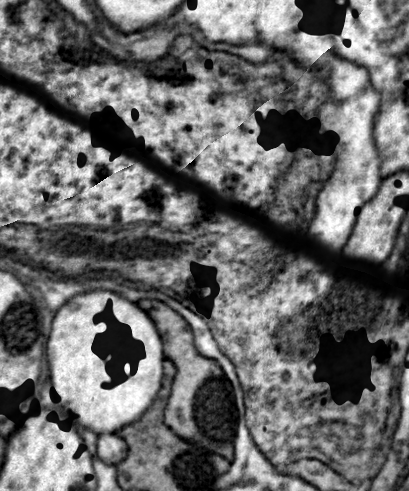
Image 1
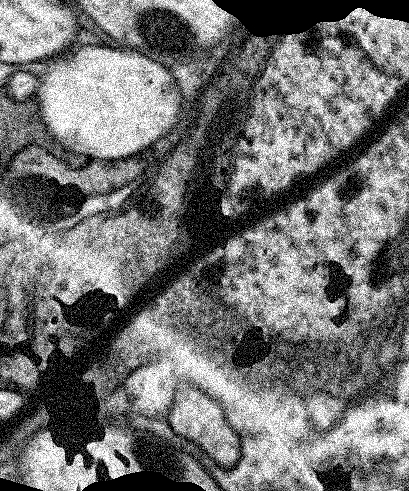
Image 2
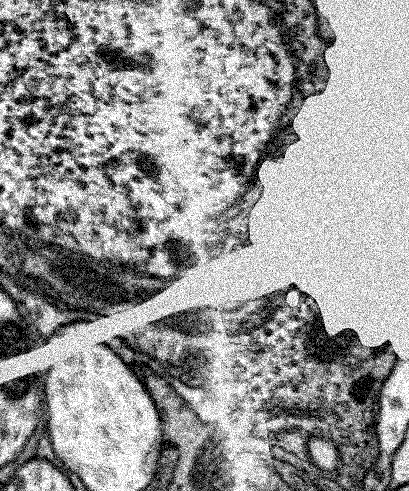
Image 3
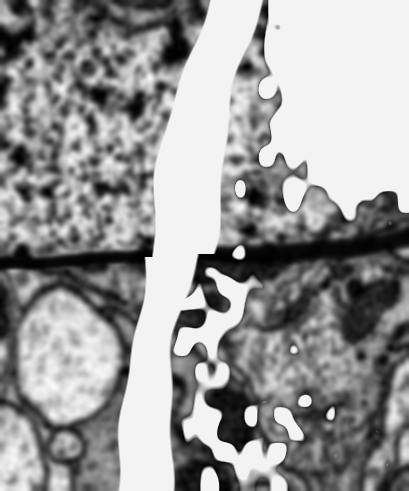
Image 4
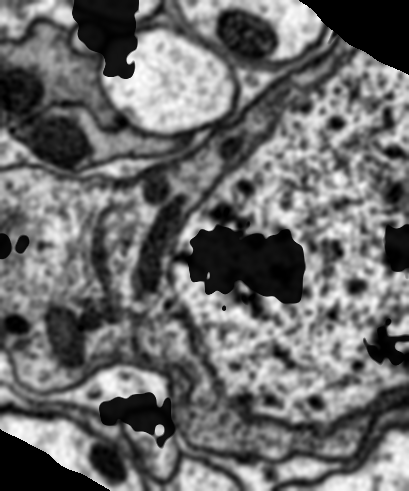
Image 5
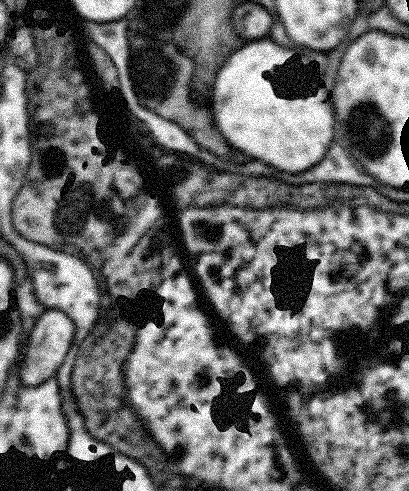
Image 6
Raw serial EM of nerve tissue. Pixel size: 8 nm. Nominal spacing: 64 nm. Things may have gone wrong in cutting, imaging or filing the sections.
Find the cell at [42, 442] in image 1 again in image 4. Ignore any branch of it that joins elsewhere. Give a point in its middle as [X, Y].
[3, 472]

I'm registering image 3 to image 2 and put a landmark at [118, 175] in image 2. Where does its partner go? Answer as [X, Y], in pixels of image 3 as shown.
[170, 406]

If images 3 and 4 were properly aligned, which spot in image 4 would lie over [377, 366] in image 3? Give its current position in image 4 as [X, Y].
[390, 355]

